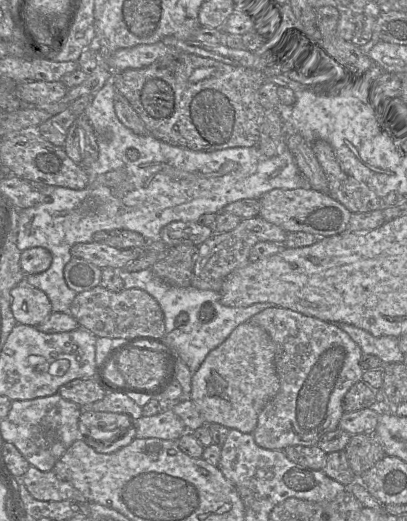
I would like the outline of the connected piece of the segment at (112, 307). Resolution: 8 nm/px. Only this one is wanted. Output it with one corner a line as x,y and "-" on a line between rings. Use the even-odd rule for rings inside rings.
100,285
96,286
77,293
69,313
76,319
81,328
86,329
96,337
128,340
143,337
162,338
165,335
165,321
161,307
150,294
139,288
113,292

